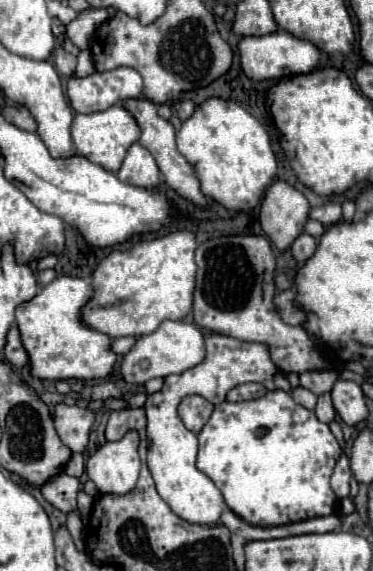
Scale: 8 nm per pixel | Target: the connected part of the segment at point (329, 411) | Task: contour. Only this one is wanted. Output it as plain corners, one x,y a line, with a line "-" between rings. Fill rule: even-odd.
322,394
318,396
318,404
316,404
316,416
320,422
324,424
330,424
334,418
336,418
336,412
334,412
334,406
332,406
332,400
330,400
330,394

